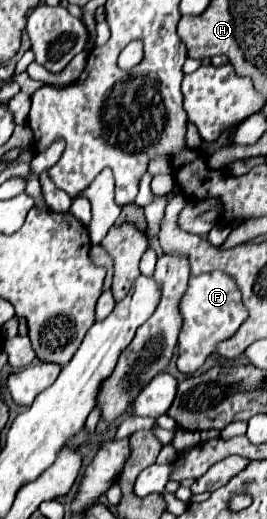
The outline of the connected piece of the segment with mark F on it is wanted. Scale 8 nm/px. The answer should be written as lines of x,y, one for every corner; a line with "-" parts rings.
226,272
190,276
188,288
180,300
180,314
182,314
182,328
178,334
176,366
182,374
194,374
196,370
200,370
206,358
216,354
218,344
222,340
232,338
248,318
248,310
242,304
240,290

